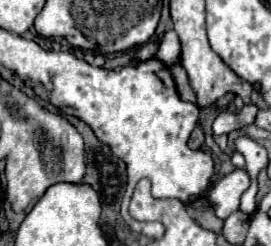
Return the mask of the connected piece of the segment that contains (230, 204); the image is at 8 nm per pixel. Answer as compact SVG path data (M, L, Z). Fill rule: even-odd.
M234 169L232 173L224 175L212 187L212 191L208 195L208 201L212 203L212 207L216 211L216 217L226 219L230 213L238 211L240 197L248 189L248 185L250 185L250 177L242 169Z

